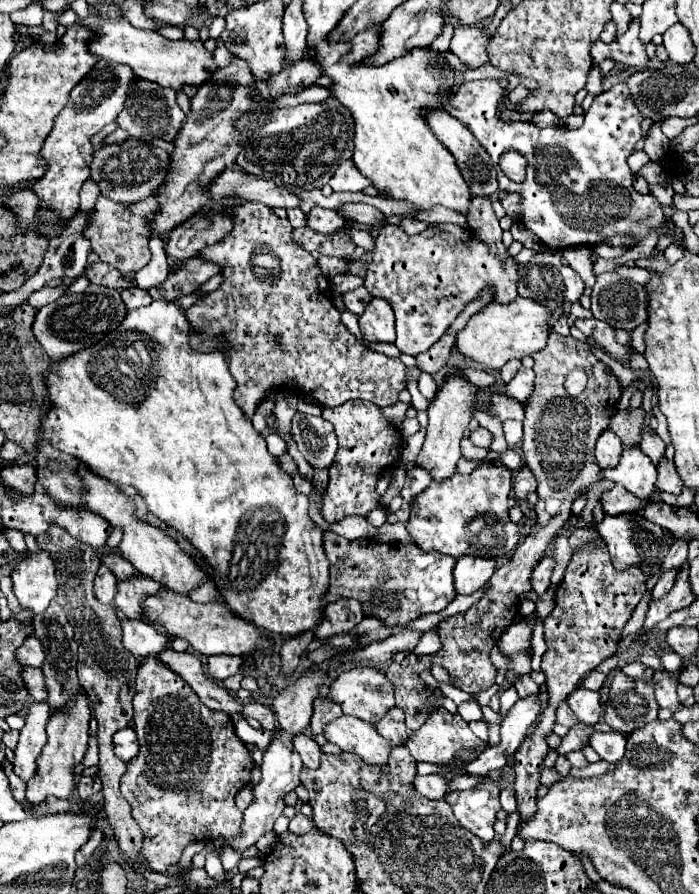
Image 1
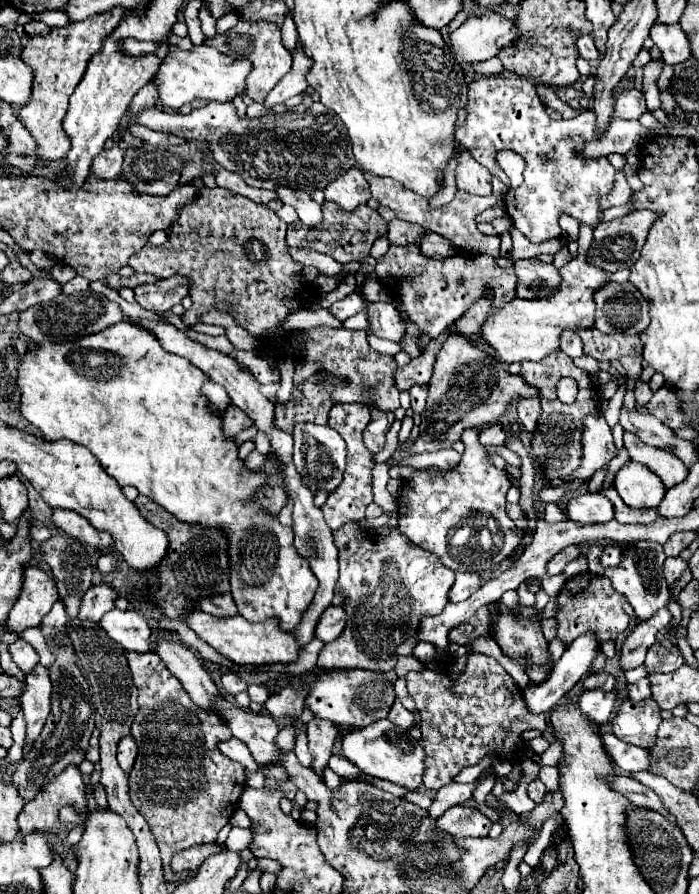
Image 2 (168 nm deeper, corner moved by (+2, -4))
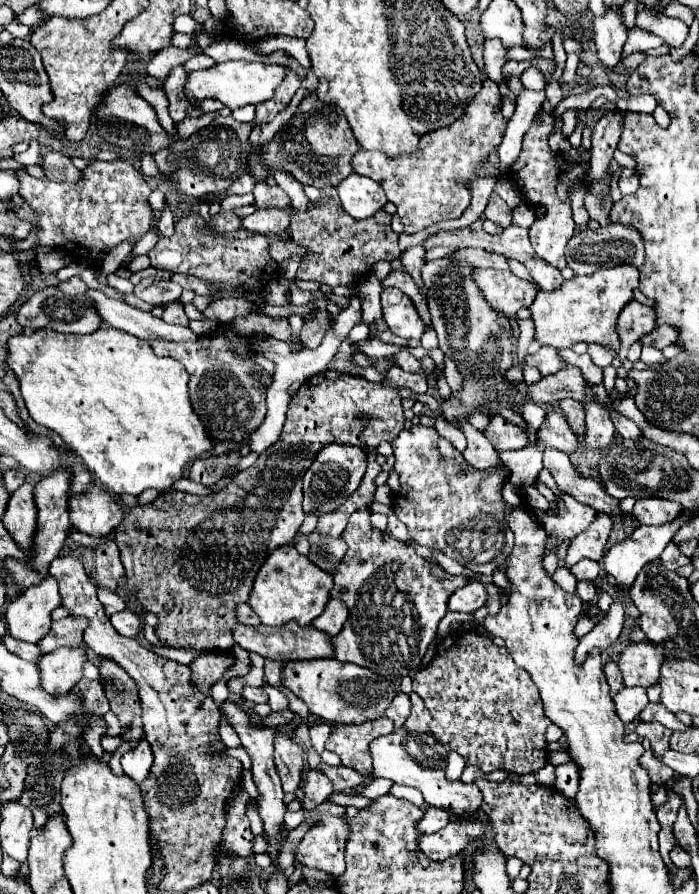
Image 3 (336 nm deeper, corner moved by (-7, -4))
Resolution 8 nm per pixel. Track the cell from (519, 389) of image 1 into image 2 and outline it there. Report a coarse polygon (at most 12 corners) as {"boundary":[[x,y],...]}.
{"boundary":[[519,400],[519,424],[535,432],[539,400]]}

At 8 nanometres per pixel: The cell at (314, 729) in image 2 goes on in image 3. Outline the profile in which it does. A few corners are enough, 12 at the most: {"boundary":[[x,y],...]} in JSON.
{"boundary":[[310,770],[304,786],[304,810],[322,804],[334,792],[330,778]]}

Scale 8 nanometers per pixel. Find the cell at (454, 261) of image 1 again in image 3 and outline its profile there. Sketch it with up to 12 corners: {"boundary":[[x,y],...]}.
{"boundary":[[472,270],[482,296],[508,320],[538,290],[510,270]]}

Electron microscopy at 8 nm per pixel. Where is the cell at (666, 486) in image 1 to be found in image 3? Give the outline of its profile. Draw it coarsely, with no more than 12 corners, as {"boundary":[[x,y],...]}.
{"boundary":[[610,412],[614,428],[622,438],[640,442],[642,432],[632,420]]}

